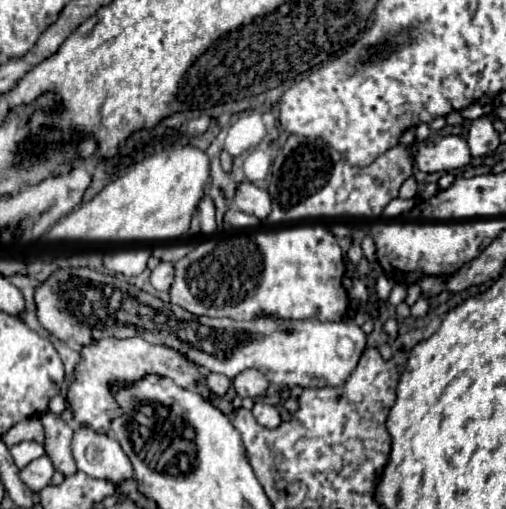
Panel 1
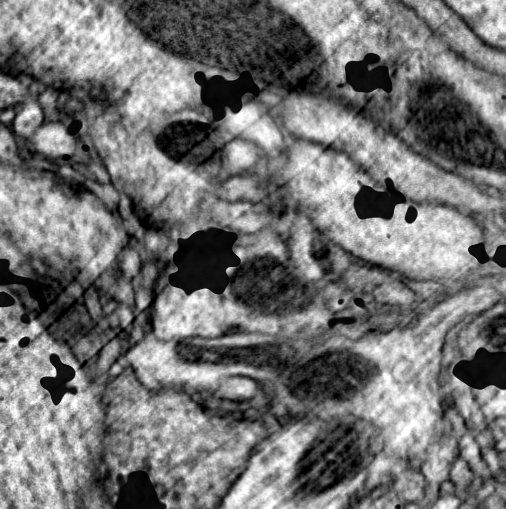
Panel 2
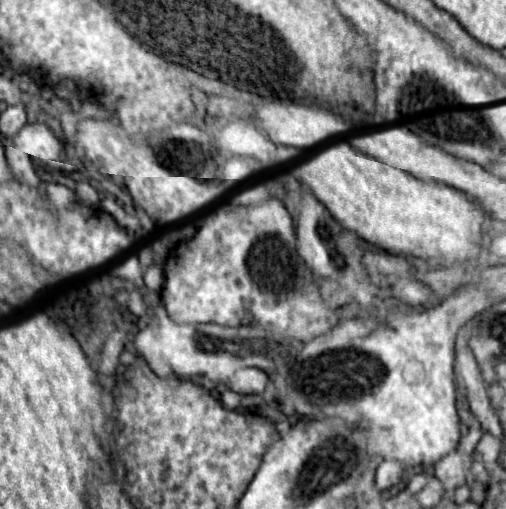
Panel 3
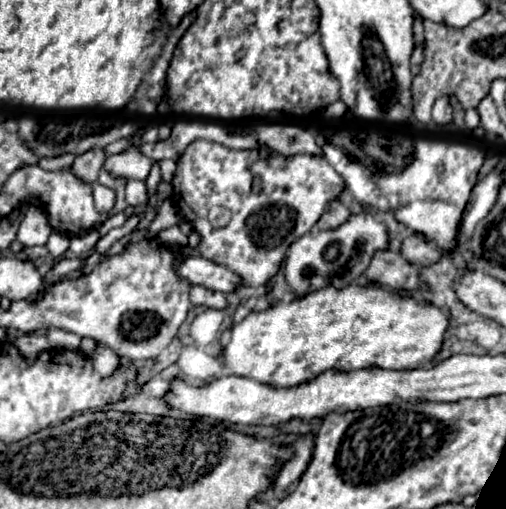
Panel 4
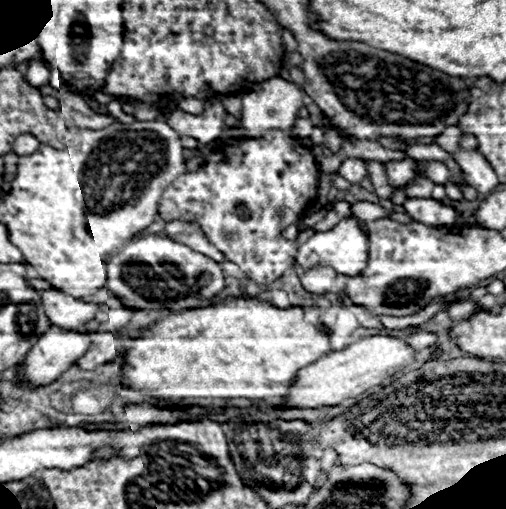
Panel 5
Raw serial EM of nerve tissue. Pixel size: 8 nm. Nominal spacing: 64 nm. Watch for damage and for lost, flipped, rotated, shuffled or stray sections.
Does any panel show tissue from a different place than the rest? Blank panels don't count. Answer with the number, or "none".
none

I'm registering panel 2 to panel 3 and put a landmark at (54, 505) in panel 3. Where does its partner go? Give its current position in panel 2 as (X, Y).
(40, 503)

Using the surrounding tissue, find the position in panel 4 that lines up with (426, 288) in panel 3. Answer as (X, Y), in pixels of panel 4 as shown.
(423, 262)

